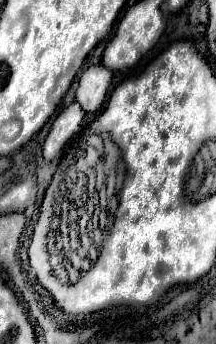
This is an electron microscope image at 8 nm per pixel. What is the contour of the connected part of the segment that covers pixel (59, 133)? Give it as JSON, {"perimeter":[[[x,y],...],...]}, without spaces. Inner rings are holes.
{"perimeter":[[[74,101],[72,105],[68,105],[52,123],[52,129],[44,141],[44,159],[46,161],[52,161],[60,151],[62,147],[80,131],[80,125],[82,125],[82,119],[84,119],[84,111],[82,107]]]}

